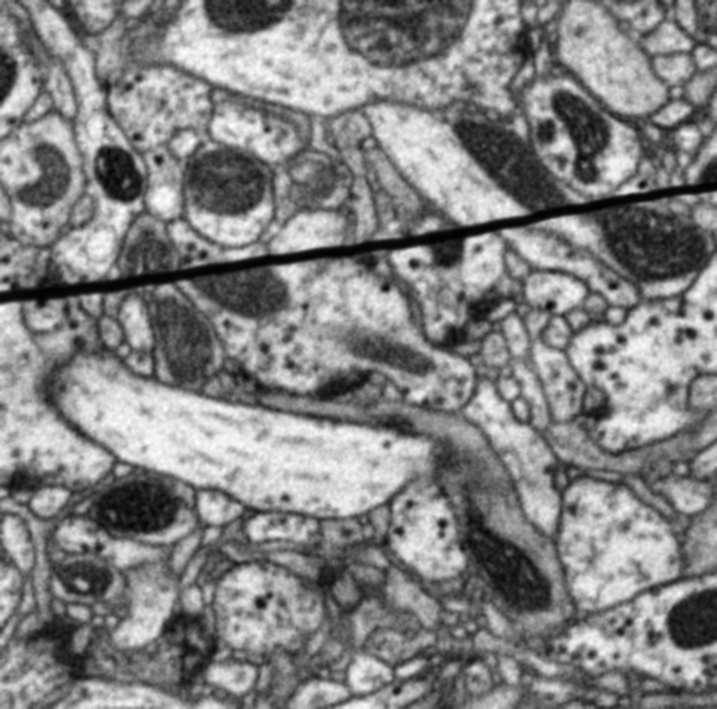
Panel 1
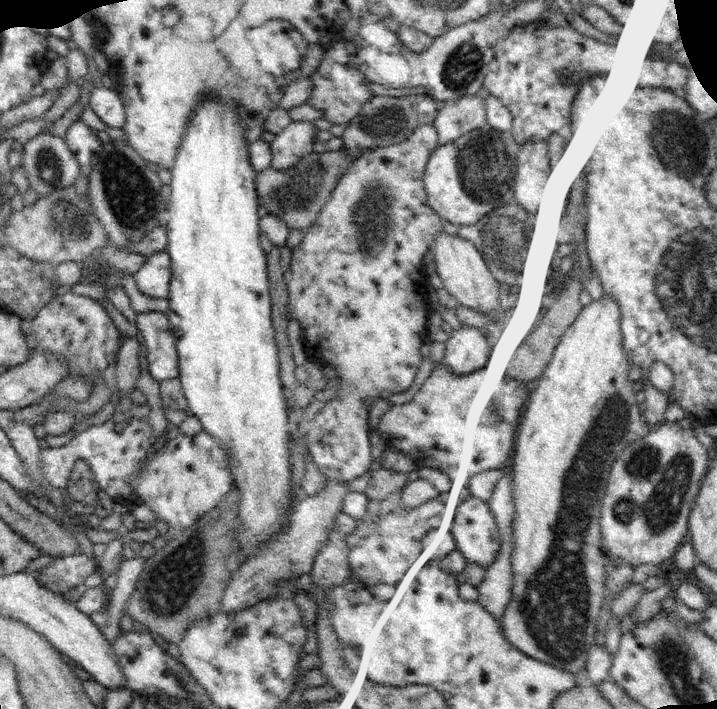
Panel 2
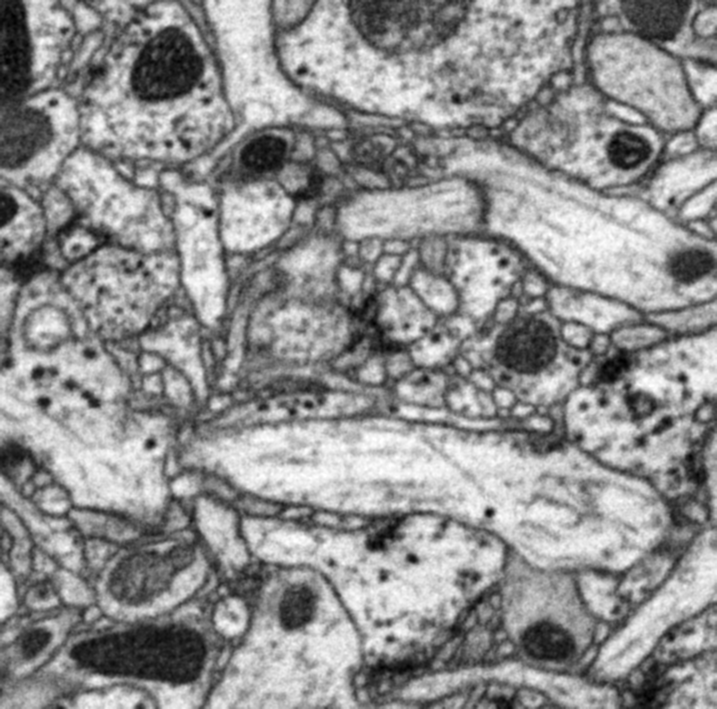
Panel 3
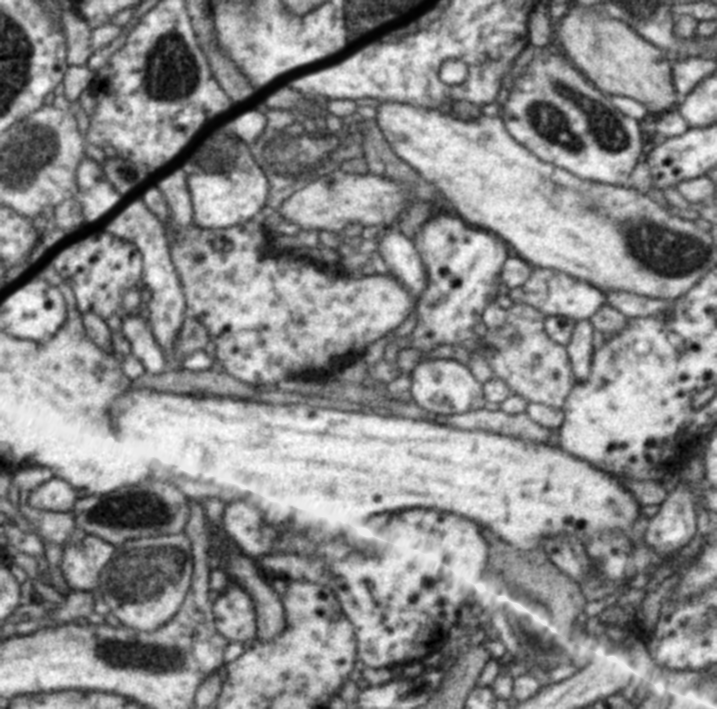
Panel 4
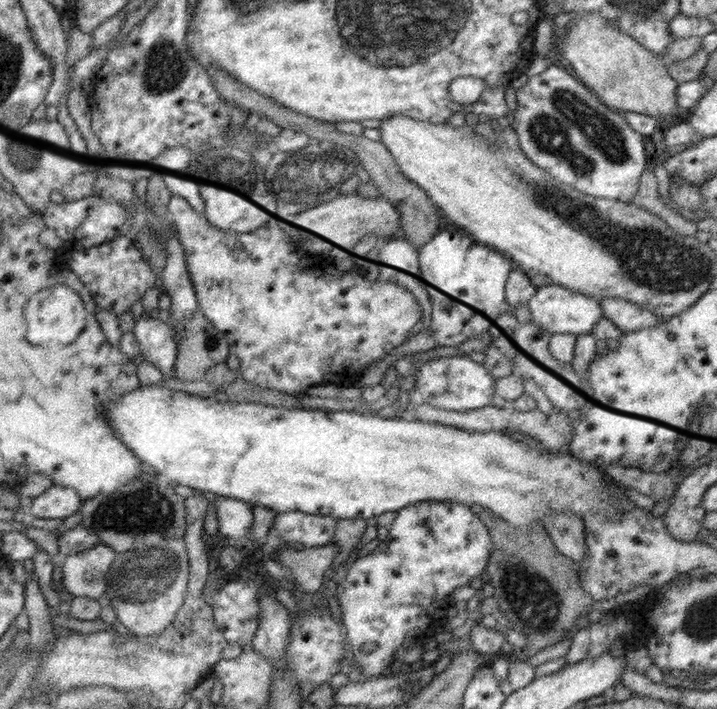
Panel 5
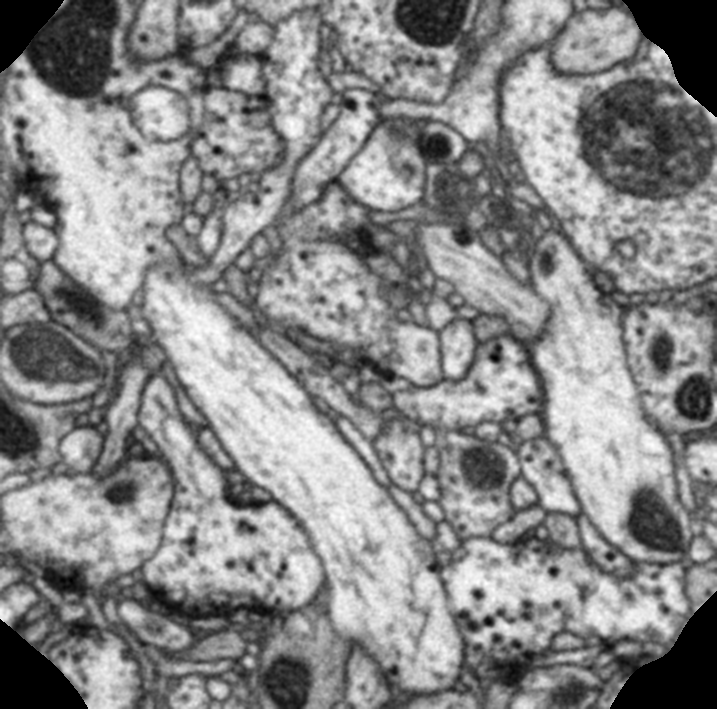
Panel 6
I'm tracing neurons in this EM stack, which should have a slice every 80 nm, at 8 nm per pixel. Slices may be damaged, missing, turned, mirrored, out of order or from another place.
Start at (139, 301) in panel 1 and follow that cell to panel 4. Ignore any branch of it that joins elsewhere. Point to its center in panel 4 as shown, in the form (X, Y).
(136, 330)

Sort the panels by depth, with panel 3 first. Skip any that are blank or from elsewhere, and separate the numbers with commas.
3, 6, 4, 5, 2, 1

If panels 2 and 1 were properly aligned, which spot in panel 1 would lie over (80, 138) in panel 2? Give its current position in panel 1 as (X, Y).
(70, 536)

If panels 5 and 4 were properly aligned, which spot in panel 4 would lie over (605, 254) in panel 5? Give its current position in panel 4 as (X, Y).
(598, 237)

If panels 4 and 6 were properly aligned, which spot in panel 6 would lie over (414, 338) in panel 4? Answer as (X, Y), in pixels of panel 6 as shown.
(410, 397)

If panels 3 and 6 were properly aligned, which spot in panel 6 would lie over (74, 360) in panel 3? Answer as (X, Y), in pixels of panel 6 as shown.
(155, 155)

